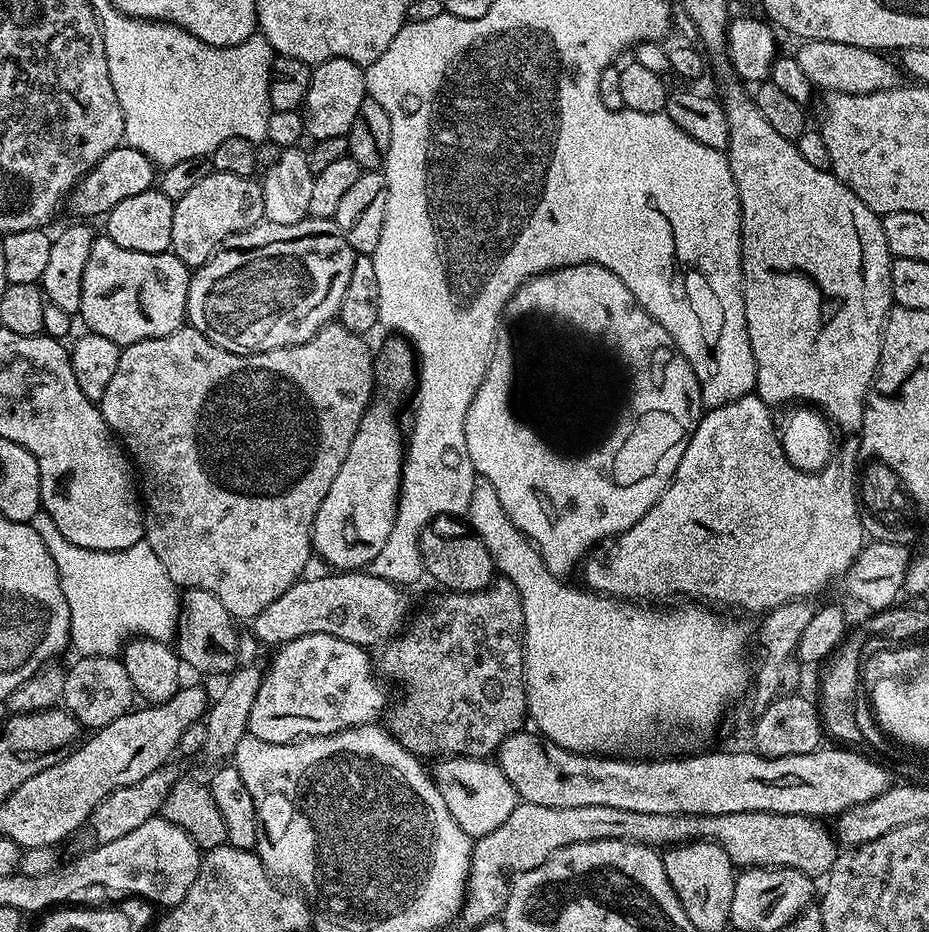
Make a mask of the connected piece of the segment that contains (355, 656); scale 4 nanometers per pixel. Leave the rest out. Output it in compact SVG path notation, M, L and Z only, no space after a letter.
M319 632L294 638L288 644L279 645L275 652L272 669L261 675L258 698L254 698L254 706L250 706L247 735L262 738L262 742L291 744L305 736L333 736L335 732L345 732L348 728L360 728L385 715L390 704L388 692L384 689L385 681L378 675L373 657L371 660L361 645Z

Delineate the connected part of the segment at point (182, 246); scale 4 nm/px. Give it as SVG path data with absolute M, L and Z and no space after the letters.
M212 170L206 178L202 178L202 182L198 182L198 186L175 201L170 250L189 269L195 270L214 255L226 238L245 232L263 220L263 190L253 177Z

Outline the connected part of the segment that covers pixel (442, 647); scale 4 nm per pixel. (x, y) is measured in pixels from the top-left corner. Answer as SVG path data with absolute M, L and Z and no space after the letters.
M505 578L493 579L491 584L477 592L445 591L443 595L425 612L417 616L415 613L410 627L393 636L379 649L379 671L389 681L397 680L404 687L404 697L397 704L395 701L387 713L386 727L397 742L417 758L488 758L499 752L506 737L521 731L526 724L528 699L524 689L522 598L514 582Z

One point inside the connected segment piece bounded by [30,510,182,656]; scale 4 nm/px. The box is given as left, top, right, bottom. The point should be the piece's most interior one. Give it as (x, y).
(113, 596)

